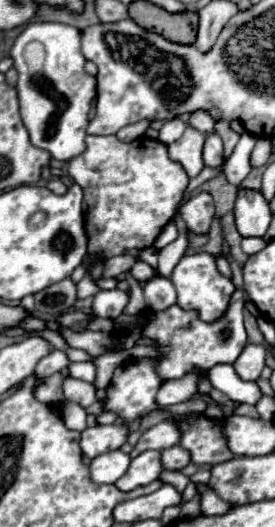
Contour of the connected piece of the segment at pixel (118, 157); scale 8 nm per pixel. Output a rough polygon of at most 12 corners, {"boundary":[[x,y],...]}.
{"boundary":[[87,136],[69,174],[89,254],[151,246],[187,174],[165,144]]}

